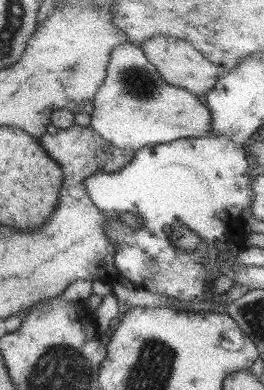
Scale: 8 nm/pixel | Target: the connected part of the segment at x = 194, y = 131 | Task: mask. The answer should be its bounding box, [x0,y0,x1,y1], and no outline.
[90,42,212,153]

